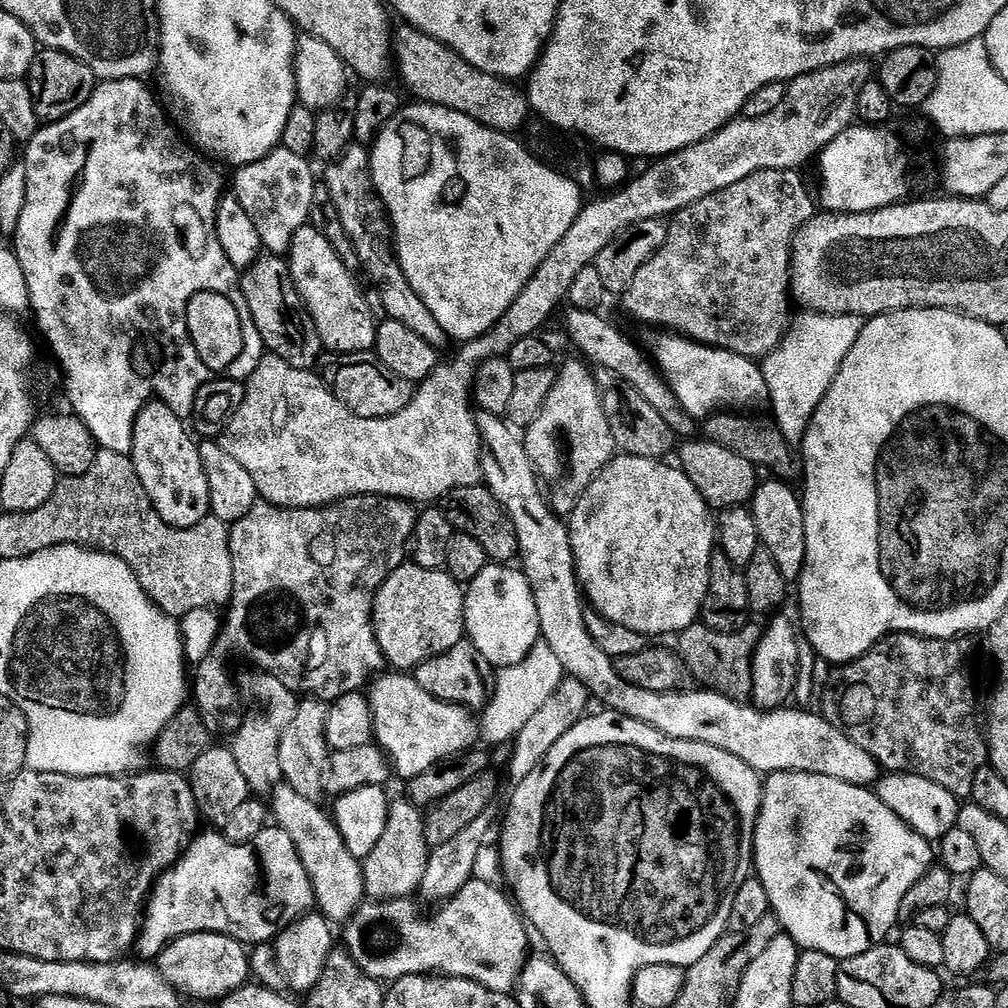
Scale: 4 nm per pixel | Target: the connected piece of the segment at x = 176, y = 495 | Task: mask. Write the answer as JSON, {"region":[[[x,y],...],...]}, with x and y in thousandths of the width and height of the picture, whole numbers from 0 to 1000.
{"region":[[[147,398],[138,409],[131,432],[131,461],[158,513],[171,524],[188,525],[209,509],[206,475],[196,444],[182,414],[173,411],[164,400]]]}

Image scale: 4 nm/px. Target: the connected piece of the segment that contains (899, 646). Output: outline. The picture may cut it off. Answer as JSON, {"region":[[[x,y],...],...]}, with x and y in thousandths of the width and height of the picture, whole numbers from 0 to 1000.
{"region":[[[897,629],[890,635],[893,635],[889,639],[889,647],[893,650],[890,659],[885,659],[883,644],[870,641],[832,664],[832,713],[844,723],[845,734],[873,755],[882,767],[918,770],[953,792],[963,791],[967,769],[982,754],[973,715],[972,718],[968,715],[968,687],[964,684],[964,675],[960,671],[951,671],[951,667],[963,661],[968,643],[960,633],[922,635]]]}

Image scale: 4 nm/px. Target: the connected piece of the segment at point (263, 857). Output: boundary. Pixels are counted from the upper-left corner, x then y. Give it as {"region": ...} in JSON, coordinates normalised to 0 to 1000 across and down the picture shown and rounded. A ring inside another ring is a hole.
{"region":[[[265,819],[249,836],[232,837],[221,824],[208,824],[212,825],[191,828],[178,853],[152,877],[133,938],[140,953],[158,949],[166,937],[193,925],[231,929],[243,938],[267,936],[273,934],[280,918],[311,904],[310,876],[288,827]]]}

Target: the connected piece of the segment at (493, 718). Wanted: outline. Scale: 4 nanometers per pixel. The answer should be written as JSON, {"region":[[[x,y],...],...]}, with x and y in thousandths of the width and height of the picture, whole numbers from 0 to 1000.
{"region":[[[534,636],[525,651],[512,660],[493,666],[489,692],[481,699],[476,710],[479,735],[488,738],[507,737],[522,720],[522,716],[544,695],[554,681],[560,676],[560,662],[550,650],[544,638]]]}

